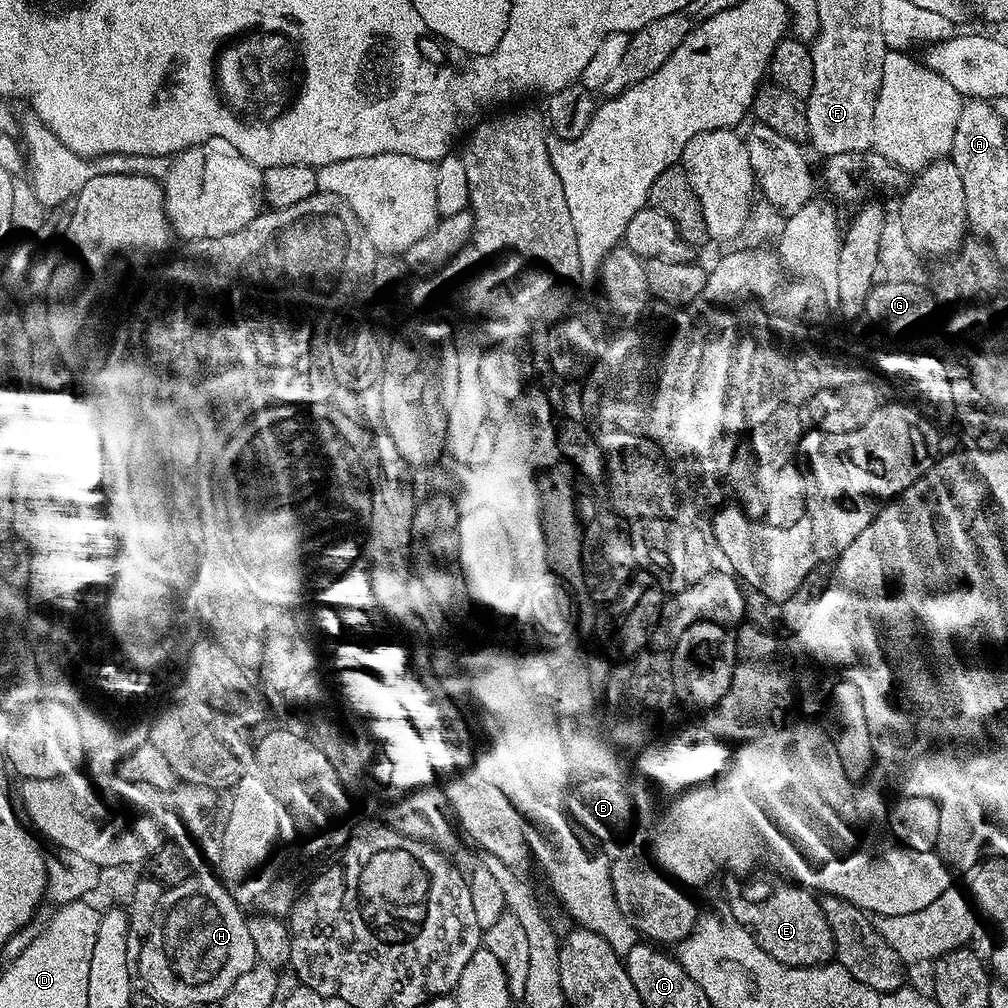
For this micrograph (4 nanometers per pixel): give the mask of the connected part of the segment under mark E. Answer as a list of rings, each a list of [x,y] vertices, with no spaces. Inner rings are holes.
[[[760,875],[729,879],[732,881],[725,886],[724,892],[728,895],[731,919],[741,924],[752,935],[754,942],[770,954],[770,958],[786,966],[818,968],[833,963],[836,954],[834,934],[817,893],[787,878]]]

